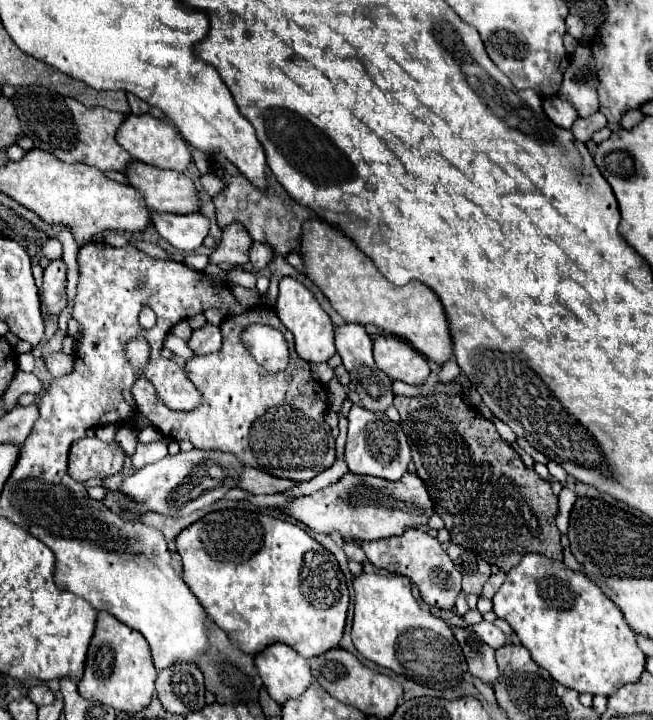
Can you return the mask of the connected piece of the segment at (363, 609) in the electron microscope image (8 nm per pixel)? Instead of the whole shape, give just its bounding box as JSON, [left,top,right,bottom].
[351,572,467,690]

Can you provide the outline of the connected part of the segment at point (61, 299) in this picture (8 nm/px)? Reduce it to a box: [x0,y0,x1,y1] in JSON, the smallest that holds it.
[43,260,67,314]

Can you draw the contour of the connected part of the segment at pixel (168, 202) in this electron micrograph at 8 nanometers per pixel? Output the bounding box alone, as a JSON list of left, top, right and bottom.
[123,160,201,214]

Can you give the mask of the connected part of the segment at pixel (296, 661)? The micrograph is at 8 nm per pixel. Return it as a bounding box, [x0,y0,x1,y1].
[253,644,313,704]

